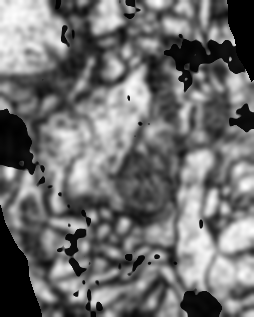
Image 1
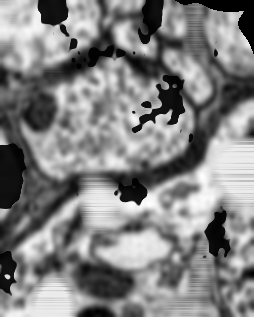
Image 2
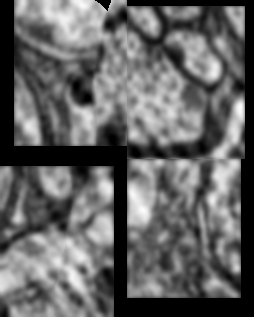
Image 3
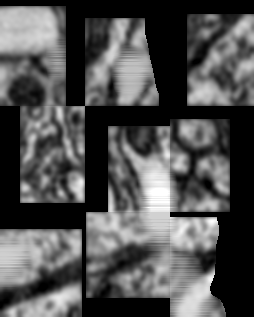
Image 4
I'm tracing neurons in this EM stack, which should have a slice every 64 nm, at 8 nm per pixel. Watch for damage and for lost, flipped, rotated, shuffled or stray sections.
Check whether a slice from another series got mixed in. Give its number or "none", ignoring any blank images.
1

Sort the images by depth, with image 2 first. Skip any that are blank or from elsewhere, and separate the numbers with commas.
2, 4, 3

